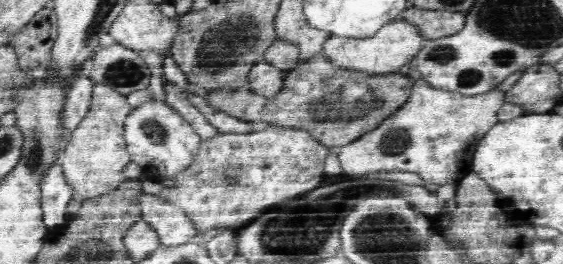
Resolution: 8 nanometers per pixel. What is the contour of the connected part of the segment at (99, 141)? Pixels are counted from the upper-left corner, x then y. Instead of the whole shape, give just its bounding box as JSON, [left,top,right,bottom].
[60,84,131,218]

